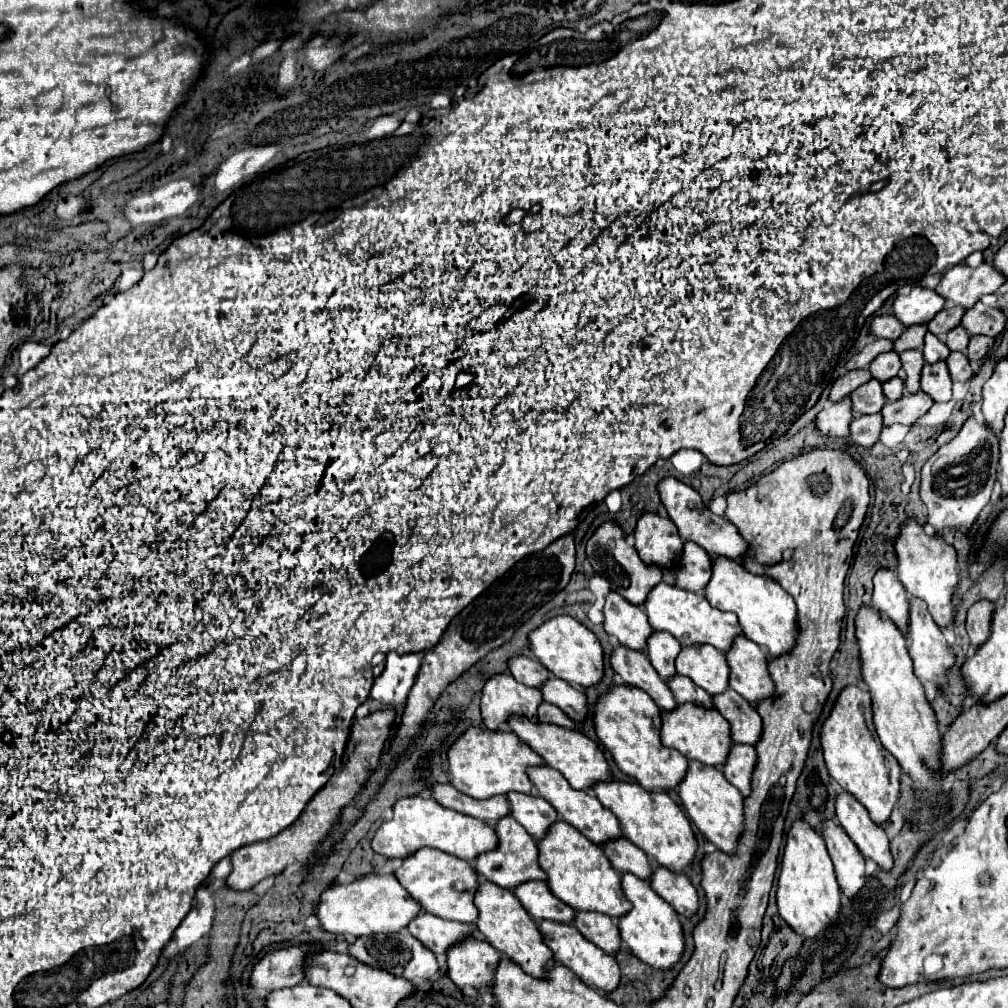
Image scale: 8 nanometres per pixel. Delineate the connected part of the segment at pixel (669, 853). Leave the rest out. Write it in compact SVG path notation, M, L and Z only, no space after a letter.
M619 780L593 784L591 792L599 798L599 802L605 808L609 808L617 816L623 836L631 840L635 846L639 846L649 858L655 858L659 866L665 866L673 872L681 872L685 866L691 864L697 850L695 834L691 830L687 816L681 812L679 804L671 800L669 794L649 792L637 782Z

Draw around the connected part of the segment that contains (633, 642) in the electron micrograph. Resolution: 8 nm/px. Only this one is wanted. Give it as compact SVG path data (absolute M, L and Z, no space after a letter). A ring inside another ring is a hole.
M609 592L603 616L603 628L613 640L633 650L645 650L645 640L653 628L645 620L643 606L631 604L621 594L617 596L617 592Z

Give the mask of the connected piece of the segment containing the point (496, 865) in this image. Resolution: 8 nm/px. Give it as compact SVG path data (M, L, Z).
M505 816L501 820L497 820L495 834L499 840L497 848L493 848L491 852L479 854L473 860L473 866L479 876L483 876L503 888L509 888L509 890L527 880L545 880L545 872L541 872L541 868L537 864L537 842L521 828L521 824L517 824L511 816Z

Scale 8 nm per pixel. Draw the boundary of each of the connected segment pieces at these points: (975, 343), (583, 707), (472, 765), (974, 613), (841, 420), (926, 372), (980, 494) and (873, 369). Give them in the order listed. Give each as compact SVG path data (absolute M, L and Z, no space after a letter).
M971 336L971 340L969 340L969 346L967 346L967 358L973 362L973 360L981 360L981 358L985 358L985 354L989 352L989 348L993 346L993 338L989 338L989 336Z
M551 676L539 686L539 692L545 702L559 706L571 720L581 722L587 716L587 700L577 686Z
M471 726L461 734L451 746L449 746L449 784L455 786L459 792L471 796L471 798L491 798L497 794L507 794L507 792L523 792L531 794L533 784L527 780L527 766L539 766L543 764L543 758L535 754L525 742L521 742L513 732L501 732L501 730L489 730L489 728L479 728Z
M979 600L969 608L967 632L973 648L977 648L977 644L983 644L989 638L989 620L993 616L993 610L995 610L995 604L991 600Z
M845 398L835 404L825 404L825 408L815 416L811 426L821 436L829 438L839 438L839 436L849 436L849 420L853 418L851 414L851 400Z
M945 362L925 364L921 372L921 390L935 402L951 400L951 376Z
M969 416L959 434L941 446L921 470L921 500L927 506L927 522L935 530L945 526L969 528L989 504L997 480L997 464L999 436L985 422L977 422L975 416Z
M885 352L879 354L873 364L869 364L869 372L873 374L873 378L877 378L879 382L887 382L891 378L895 378L901 370L901 362L899 362L899 354L897 352Z

